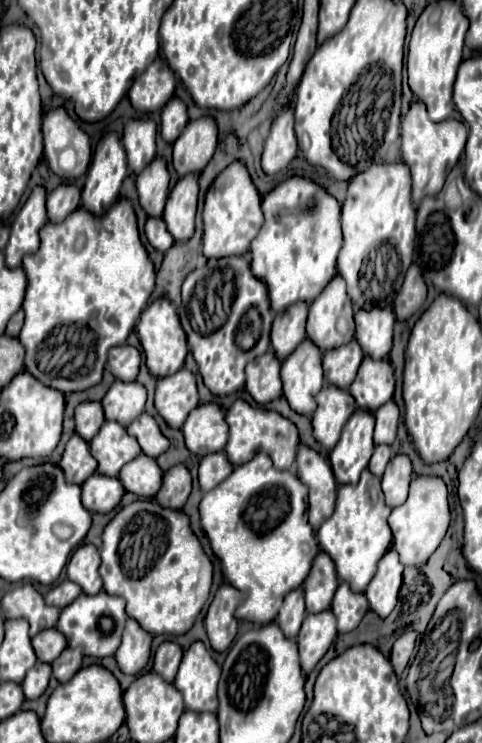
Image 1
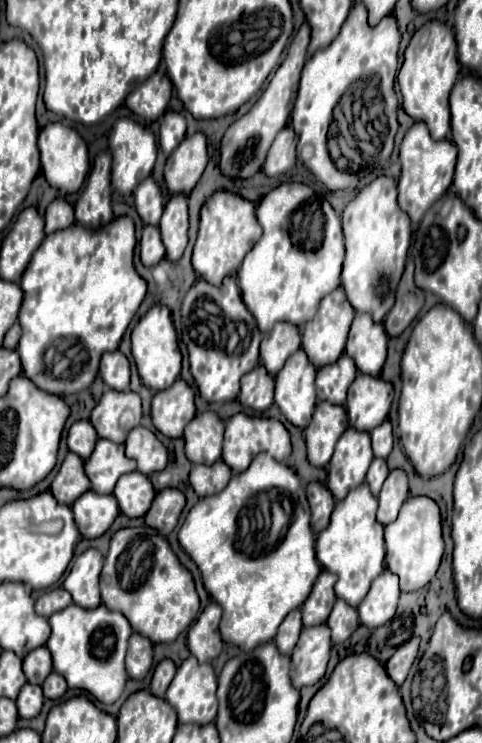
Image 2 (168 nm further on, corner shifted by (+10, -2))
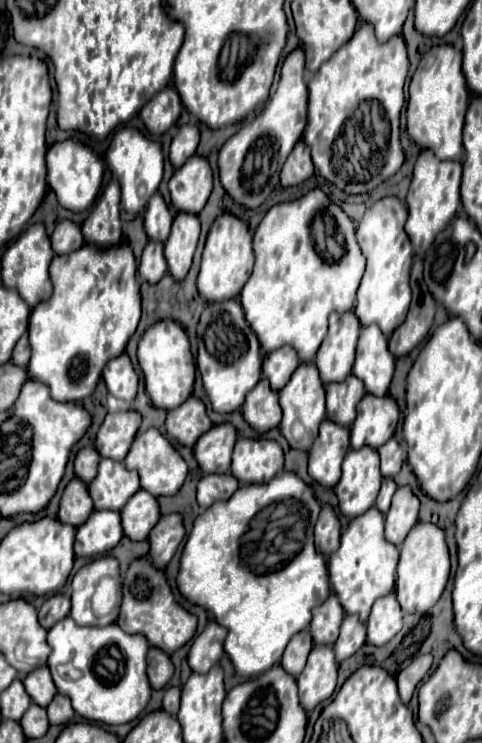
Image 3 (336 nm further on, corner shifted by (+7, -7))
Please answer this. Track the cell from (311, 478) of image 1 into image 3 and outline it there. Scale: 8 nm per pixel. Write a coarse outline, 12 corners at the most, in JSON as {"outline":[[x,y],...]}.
{"outline":[[331,505],[321,507],[315,545],[329,557],[339,549],[341,523]]}

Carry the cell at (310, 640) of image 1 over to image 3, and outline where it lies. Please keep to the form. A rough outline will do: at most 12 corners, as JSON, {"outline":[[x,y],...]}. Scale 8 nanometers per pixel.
{"outline":[[315,645],[297,677],[301,707],[313,711],[337,685],[333,647]]}

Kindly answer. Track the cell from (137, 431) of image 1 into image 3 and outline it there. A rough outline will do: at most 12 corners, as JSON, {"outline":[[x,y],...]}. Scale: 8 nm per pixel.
{"outline":[[159,433],[137,435],[123,463],[153,497],[177,495],[185,459]]}

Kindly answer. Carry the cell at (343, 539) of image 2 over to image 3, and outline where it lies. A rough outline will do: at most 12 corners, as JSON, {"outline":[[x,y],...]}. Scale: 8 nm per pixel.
{"outline":[[377,507],[355,517],[329,557],[347,615],[367,623],[395,589],[399,549]]}

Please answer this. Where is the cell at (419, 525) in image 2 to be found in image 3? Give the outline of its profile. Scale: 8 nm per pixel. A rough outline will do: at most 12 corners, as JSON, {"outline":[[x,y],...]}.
{"outline":[[417,523],[401,545],[397,599],[429,611],[449,579],[445,533]]}

